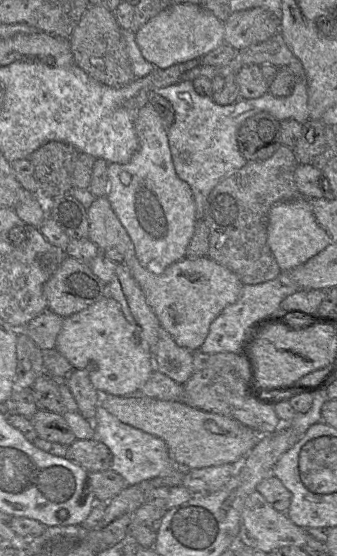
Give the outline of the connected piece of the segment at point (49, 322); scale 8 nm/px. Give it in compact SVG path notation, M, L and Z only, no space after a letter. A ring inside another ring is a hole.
M47 308L23 329L16 330L24 331L41 350L50 350L56 346L56 339L61 331L63 319Z

